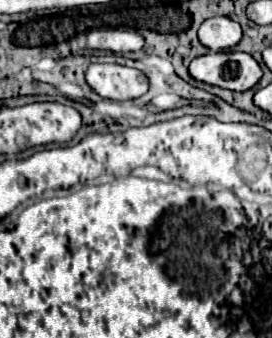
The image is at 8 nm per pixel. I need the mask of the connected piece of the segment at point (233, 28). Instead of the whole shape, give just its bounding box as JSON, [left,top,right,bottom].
[199,17,243,51]

